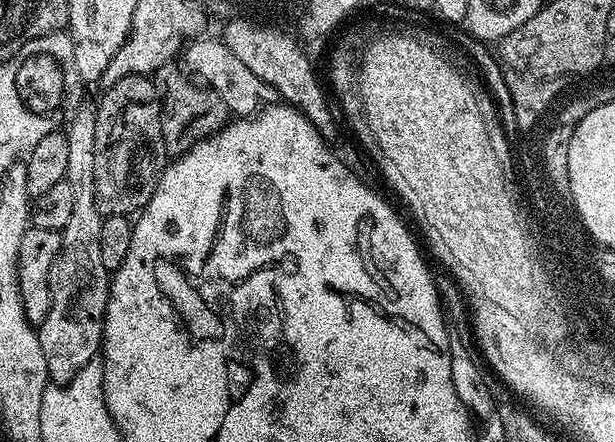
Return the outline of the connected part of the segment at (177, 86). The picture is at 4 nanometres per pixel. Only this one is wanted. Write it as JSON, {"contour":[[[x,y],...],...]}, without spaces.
{"contour":[[[168,64],[156,70],[153,75],[155,89],[158,90],[161,99],[161,132],[165,148],[171,156],[185,153],[201,138],[210,138],[229,121],[229,111],[221,96],[217,96],[217,92],[213,92],[206,85],[196,84],[182,69],[180,70],[175,64]]]}

